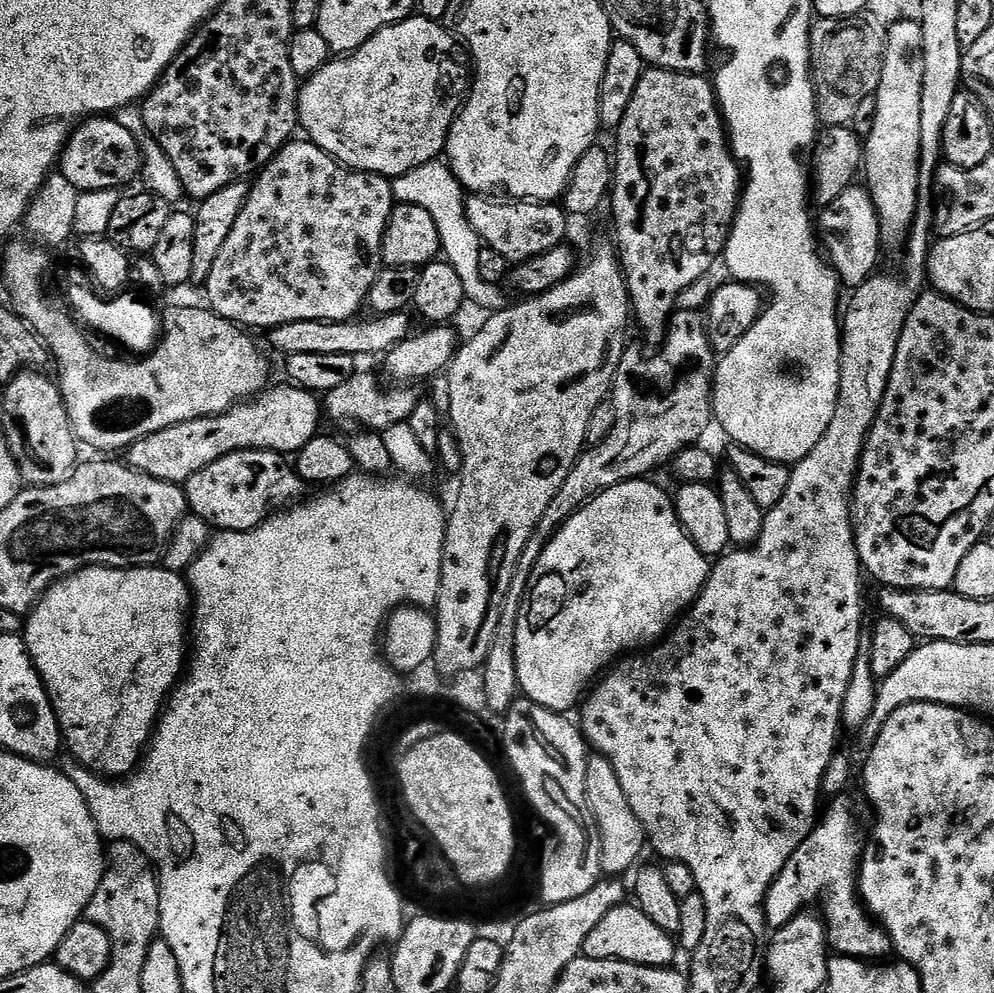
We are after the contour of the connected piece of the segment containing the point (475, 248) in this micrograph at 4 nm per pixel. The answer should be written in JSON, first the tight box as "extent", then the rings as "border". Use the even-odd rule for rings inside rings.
{"extent":[392,158,494,309],"border":[[[437,158],[410,170],[406,174],[395,177],[392,180],[393,201],[401,204],[413,204],[422,206],[422,210],[430,213],[434,218],[434,226],[438,226],[438,238],[440,239],[440,251],[443,259],[454,266],[458,279],[462,281],[462,290],[469,301],[472,300],[480,308],[491,309],[492,292],[494,286],[478,274],[478,254],[482,247],[478,234],[474,234],[474,226],[466,218],[464,202],[466,199],[465,189],[460,187],[458,178],[443,159]]]}

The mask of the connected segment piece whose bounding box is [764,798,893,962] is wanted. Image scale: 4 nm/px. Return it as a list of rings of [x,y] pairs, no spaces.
[[[836,798],[824,812],[824,821],[817,823],[814,830],[809,831],[808,836],[800,843],[800,848],[794,850],[794,854],[782,866],[778,878],[768,887],[768,893],[764,899],[764,918],[769,929],[775,930],[786,926],[796,917],[796,913],[816,906],[820,900],[819,911],[826,925],[828,933],[828,947],[833,953],[842,956],[852,956],[856,960],[865,962],[880,962],[885,959],[887,952],[893,951],[892,940],[888,933],[880,927],[879,923],[866,911],[858,895],[858,873],[860,861],[866,851],[864,840],[860,837],[860,824],[848,813],[848,808],[843,804],[843,799]]]

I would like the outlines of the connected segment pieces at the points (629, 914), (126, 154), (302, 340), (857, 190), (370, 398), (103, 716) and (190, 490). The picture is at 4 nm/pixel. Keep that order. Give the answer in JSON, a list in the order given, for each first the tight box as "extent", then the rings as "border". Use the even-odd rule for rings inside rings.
[{"extent":[583,903,678,968],"border":[[[635,903],[620,904],[590,934],[584,943],[583,955],[595,960],[625,960],[631,964],[645,964],[651,968],[666,968],[673,963],[672,959],[678,953],[678,944],[675,939],[662,926],[654,926],[646,914],[637,908]]]},{"extent":[58,114,141,193],"border":[[[97,114],[76,125],[60,154],[58,168],[80,193],[123,189],[123,184],[141,175],[141,154],[138,141],[115,118]]]},{"extent":[267,312,410,358],"border":[[[395,312],[389,316],[368,318],[353,318],[342,322],[286,322],[282,326],[271,329],[267,333],[268,340],[284,352],[285,357],[294,354],[346,354],[353,358],[360,356],[376,356],[387,354],[398,342],[402,342],[410,335],[407,315],[404,312]]]},{"extent":[815,182,882,286],"border":[[[854,182],[834,202],[823,205],[815,217],[818,240],[826,253],[826,259],[836,270],[841,285],[859,286],[868,281],[869,276],[877,271],[876,263],[880,260],[882,245],[880,242],[880,219],[874,210],[867,187]]]},{"extent":[322,370,422,433],"border":[[[364,370],[356,371],[353,376],[346,378],[346,382],[342,382],[342,386],[334,386],[334,390],[330,390],[326,393],[322,400],[322,412],[325,417],[328,416],[336,424],[348,424],[353,420],[354,423],[360,424],[361,429],[384,433],[390,426],[398,426],[399,424],[407,424],[411,418],[414,408],[418,406],[422,401],[421,394],[419,395],[415,391],[417,390],[412,386],[388,386],[384,392],[384,388],[380,385],[380,380],[372,372],[364,372]]]},{"extent":[22,564,193,778],"border":[[[99,564],[93,568],[78,570],[72,576],[64,576],[55,584],[51,584],[47,592],[37,600],[36,607],[27,613],[26,623],[22,628],[24,645],[28,647],[32,664],[40,675],[45,690],[48,691],[52,709],[55,710],[60,723],[63,743],[77,764],[105,778],[123,778],[139,765],[151,741],[156,721],[164,711],[173,688],[180,683],[182,673],[186,668],[186,645],[190,640],[190,605],[192,603],[193,598],[188,581],[179,572],[172,572],[163,566],[104,568]]]},{"extent":[182,448,306,532],"border":[[[242,448],[239,452],[226,454],[210,462],[210,466],[202,466],[202,470],[185,480],[182,487],[188,499],[188,512],[202,518],[209,529],[221,532],[248,532],[263,524],[277,510],[283,510],[293,502],[303,501],[306,496],[305,481],[301,480],[289,457],[278,452],[265,452],[262,448]]]}]

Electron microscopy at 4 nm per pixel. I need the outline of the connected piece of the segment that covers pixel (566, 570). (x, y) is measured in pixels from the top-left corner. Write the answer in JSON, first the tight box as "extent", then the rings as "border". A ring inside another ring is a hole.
{"extent":[516,478,709,713],"border":[[[648,478],[623,480],[618,486],[610,486],[606,491],[600,492],[595,498],[589,500],[583,508],[579,508],[557,530],[555,536],[542,550],[542,558],[538,558],[537,568],[532,572],[528,591],[520,607],[520,617],[516,627],[516,665],[520,675],[520,692],[527,699],[548,708],[552,712],[571,713],[571,708],[576,703],[576,707],[581,703],[589,685],[621,655],[621,653],[619,654],[620,651],[624,651],[624,654],[631,653],[633,650],[639,649],[636,647],[640,643],[644,643],[644,646],[655,645],[675,625],[681,613],[692,607],[692,603],[696,601],[700,591],[704,589],[704,583],[708,581],[709,557],[703,556],[696,549],[690,537],[684,533],[684,527],[680,525],[680,519],[676,517],[673,497],[669,493],[667,496],[658,485],[651,484],[650,481],[651,479]]]}

